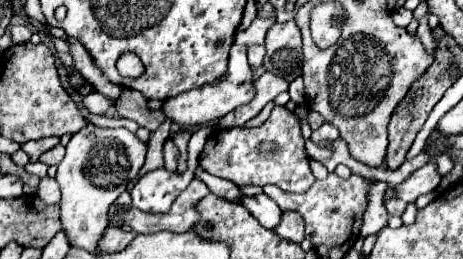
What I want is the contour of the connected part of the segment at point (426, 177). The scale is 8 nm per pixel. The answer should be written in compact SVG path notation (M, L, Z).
M425 164L423 168L415 170L405 182L395 186L397 198L395 200L385 200L387 212L391 216L399 216L399 212L405 208L407 202L415 202L421 194L433 192L439 186L439 180L441 180L441 176L437 174L435 164Z

